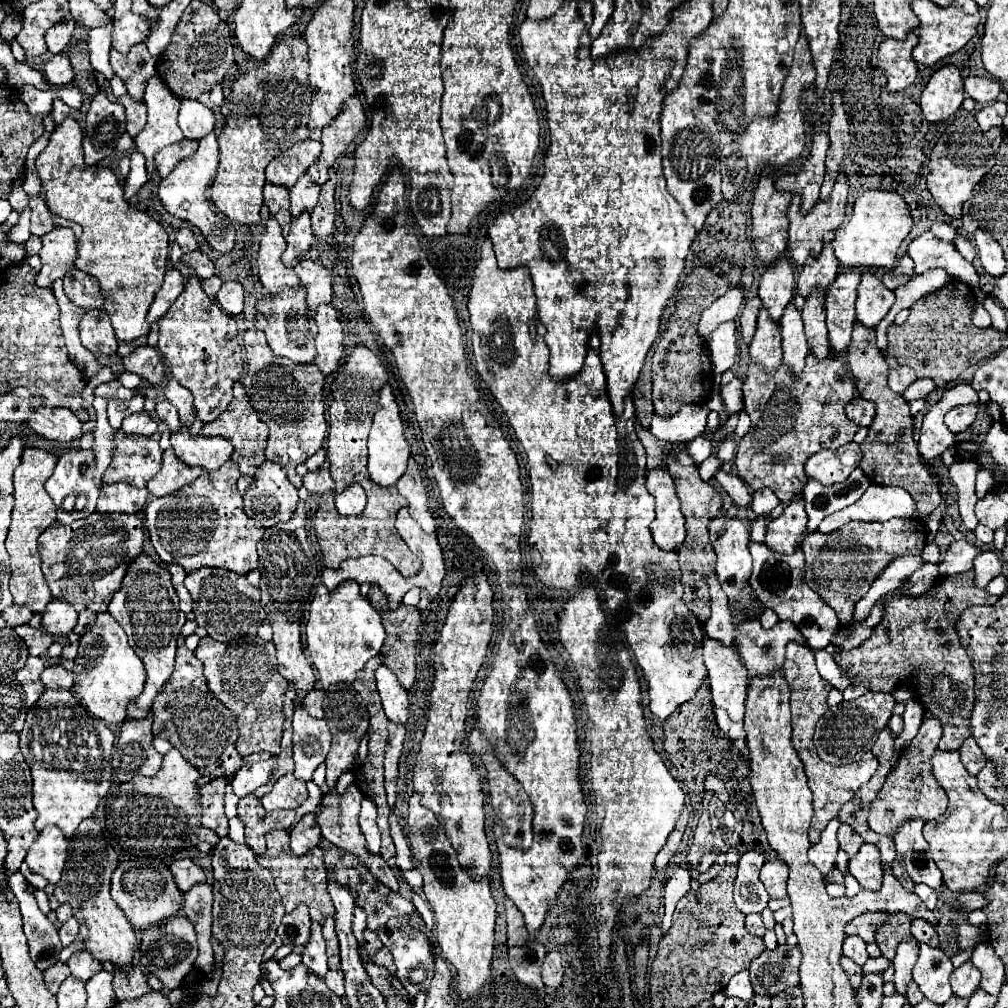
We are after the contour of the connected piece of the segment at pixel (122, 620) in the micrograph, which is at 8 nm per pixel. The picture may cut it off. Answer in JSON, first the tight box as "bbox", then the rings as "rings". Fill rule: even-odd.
{"bbox":[109,555,185,719],"rings":[[[149,555],[137,557],[127,569],[121,589],[113,595],[109,603],[109,613],[125,629],[131,647],[147,667],[145,691],[139,695],[137,705],[129,705],[127,709],[127,719],[143,719],[147,717],[161,685],[171,677],[175,669],[177,637],[181,635],[181,627],[185,625],[185,613],[181,613],[179,609],[179,599],[171,585],[169,571],[163,569],[163,565],[159,563],[153,563]]]}

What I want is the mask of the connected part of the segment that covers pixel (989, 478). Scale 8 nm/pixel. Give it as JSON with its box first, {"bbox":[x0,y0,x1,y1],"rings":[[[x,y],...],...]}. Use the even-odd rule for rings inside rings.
{"bbox":[976,468,995,499],"rings":[[[982,468],[976,477],[976,493],[979,499],[983,499],[995,484],[993,474],[988,469]]]}

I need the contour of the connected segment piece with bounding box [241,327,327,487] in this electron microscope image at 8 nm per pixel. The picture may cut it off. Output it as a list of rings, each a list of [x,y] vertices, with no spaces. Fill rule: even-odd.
[[[251,327],[243,333],[245,365],[243,365],[243,387],[251,405],[255,407],[259,419],[269,427],[269,443],[265,449],[265,459],[275,461],[287,473],[287,479],[301,487],[302,477],[295,473],[299,463],[315,455],[325,439],[325,403],[323,403],[323,373],[317,365],[295,363],[283,357],[275,357],[267,345],[263,331]]]

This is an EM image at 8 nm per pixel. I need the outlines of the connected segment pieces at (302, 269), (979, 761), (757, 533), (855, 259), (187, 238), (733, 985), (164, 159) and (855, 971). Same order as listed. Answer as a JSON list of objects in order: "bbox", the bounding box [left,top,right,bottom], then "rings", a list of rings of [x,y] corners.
[{"bbox":[295,259,331,311],"rings":[[[301,259],[295,265],[295,273],[307,291],[307,305],[311,311],[315,311],[321,303],[331,303],[331,275],[321,263]]]},{"bbox":[959,737,985,775],"rings":[[[967,737],[967,739],[965,739],[965,743],[963,743],[961,749],[959,749],[959,755],[961,755],[963,767],[965,767],[971,775],[977,775],[977,773],[983,769],[983,765],[985,765],[985,755],[983,755],[983,751],[979,749],[979,745],[975,743],[973,737]]]},{"bbox":[751,517,767,541],"rings":[[[757,517],[751,523],[751,541],[763,541],[765,539],[765,525],[767,525],[767,517]]]},{"bbox":[833,189,911,269],"rings":[[[869,189],[853,207],[851,219],[835,231],[833,249],[835,257],[845,267],[885,267],[891,269],[897,257],[897,249],[911,231],[911,213],[901,195],[893,191]]]},{"bbox":[177,229,197,255],"rings":[[[179,229],[177,231],[177,243],[179,243],[183,255],[187,255],[189,251],[197,249],[197,239],[193,237],[193,233],[189,229]]]},{"bbox":[723,970,753,1001],"rings":[[[743,970],[743,973],[737,973],[723,990],[727,997],[738,997],[743,1001],[749,1001],[753,997],[753,987],[750,981],[749,970]]]},{"bbox":[155,139,197,177],"rings":[[[183,139],[179,143],[173,143],[173,145],[165,147],[165,149],[161,149],[155,155],[155,169],[157,169],[157,173],[161,177],[167,177],[181,159],[185,159],[187,155],[191,155],[195,151],[195,147],[197,147],[197,141]]]},{"bbox":[841,957,863,989],"rings":[[[841,957],[841,967],[843,967],[845,973],[849,975],[849,981],[851,981],[853,989],[859,989],[859,985],[861,985],[861,977],[863,977],[861,967],[859,967],[857,963],[853,963],[851,959],[847,959],[847,957]]]}]

